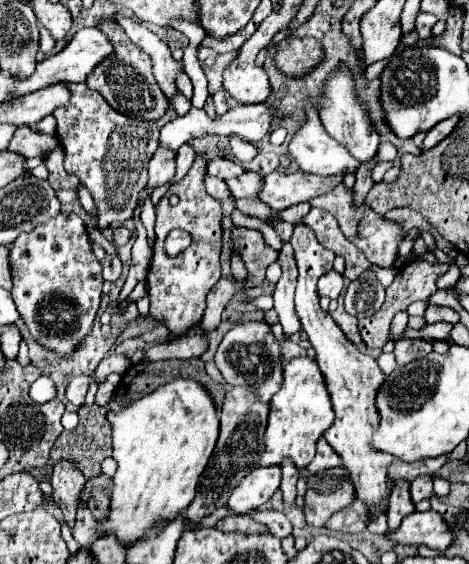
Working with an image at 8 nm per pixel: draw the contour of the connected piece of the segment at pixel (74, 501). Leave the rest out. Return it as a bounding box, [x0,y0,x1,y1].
[51,460,85,528]

